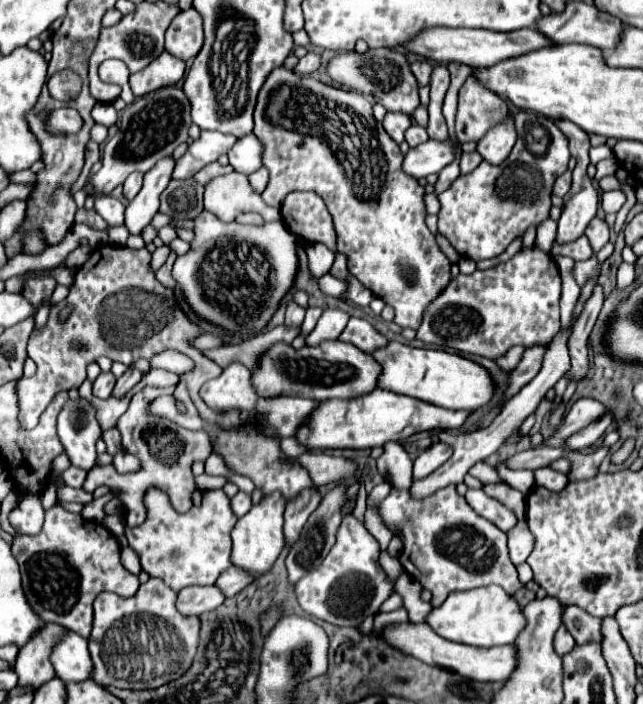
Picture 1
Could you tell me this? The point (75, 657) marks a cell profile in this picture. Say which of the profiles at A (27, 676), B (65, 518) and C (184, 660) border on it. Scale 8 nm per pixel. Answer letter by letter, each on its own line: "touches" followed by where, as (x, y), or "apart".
A: touches (52, 650)
B: touches (78, 634)
C: touches (91, 658)

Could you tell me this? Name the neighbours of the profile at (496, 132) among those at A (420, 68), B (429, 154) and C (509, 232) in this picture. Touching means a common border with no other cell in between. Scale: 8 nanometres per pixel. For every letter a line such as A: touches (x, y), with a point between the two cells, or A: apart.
A: apart
B: apart
C: touches (511, 149)

